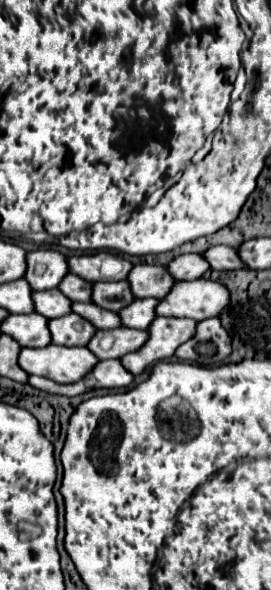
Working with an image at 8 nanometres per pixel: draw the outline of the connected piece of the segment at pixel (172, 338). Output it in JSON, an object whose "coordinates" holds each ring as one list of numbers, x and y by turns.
{"coordinates":[[156,318,152,326,148,328,150,338,148,342,128,356,122,356,124,368,128,368,132,374,142,374,150,364,160,362,164,358,174,356,176,348,192,338,192,332,196,332,196,320,184,320,184,318]]}

